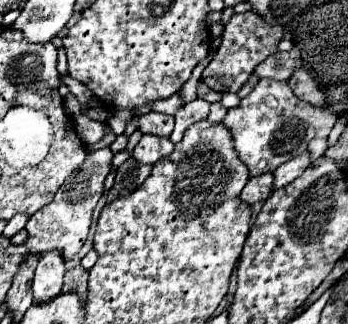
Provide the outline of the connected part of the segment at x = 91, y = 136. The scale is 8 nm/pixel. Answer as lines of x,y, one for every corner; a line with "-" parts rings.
79,115
74,121
74,129
78,131
78,137
90,145
90,143
96,143
100,141
104,135
106,135
106,125
98,123
98,121
92,121
86,115

